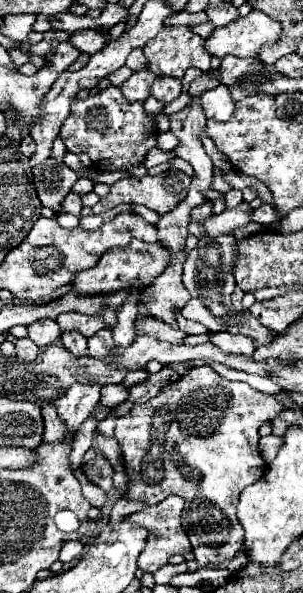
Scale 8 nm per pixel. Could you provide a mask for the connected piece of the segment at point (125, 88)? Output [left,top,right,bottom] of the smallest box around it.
[120,69,156,101]

